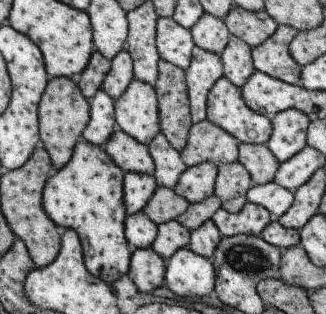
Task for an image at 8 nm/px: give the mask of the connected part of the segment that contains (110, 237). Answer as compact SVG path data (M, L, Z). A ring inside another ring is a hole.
M81 138L69 162L47 179L42 205L57 226L77 231L85 266L93 276L111 285L129 272L133 249L125 236L124 172L104 148Z

